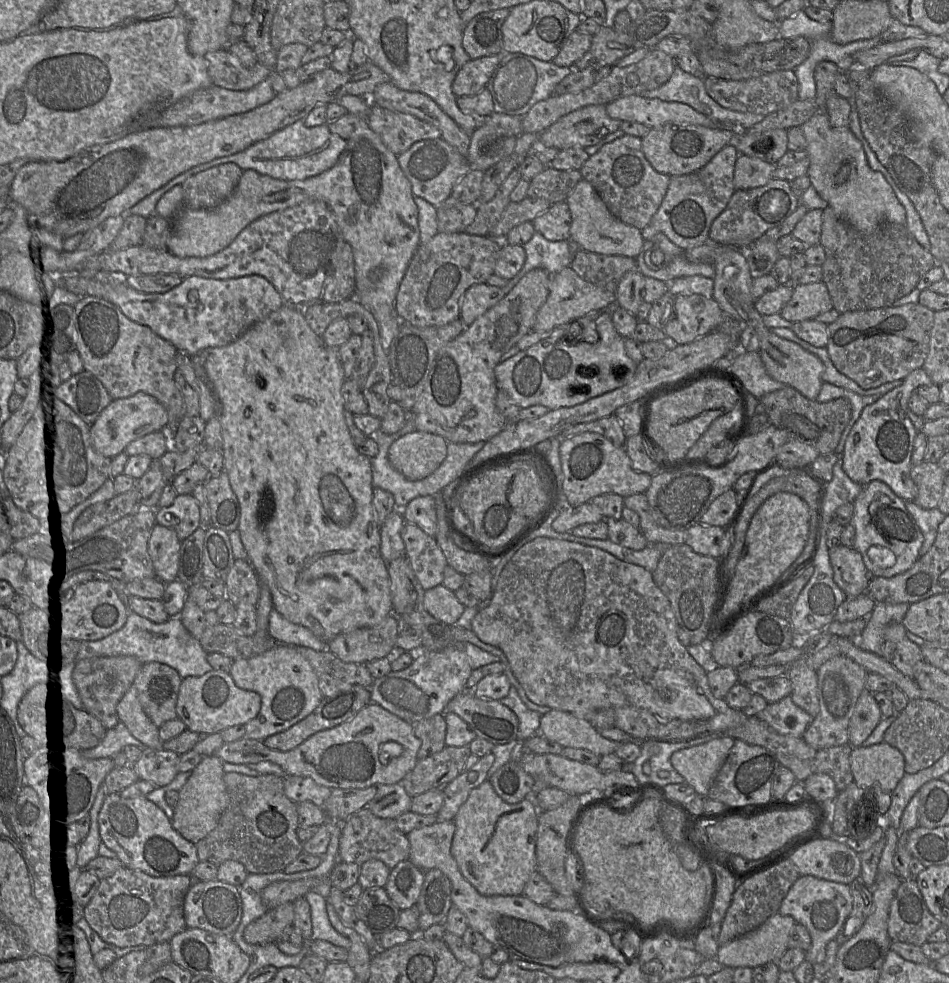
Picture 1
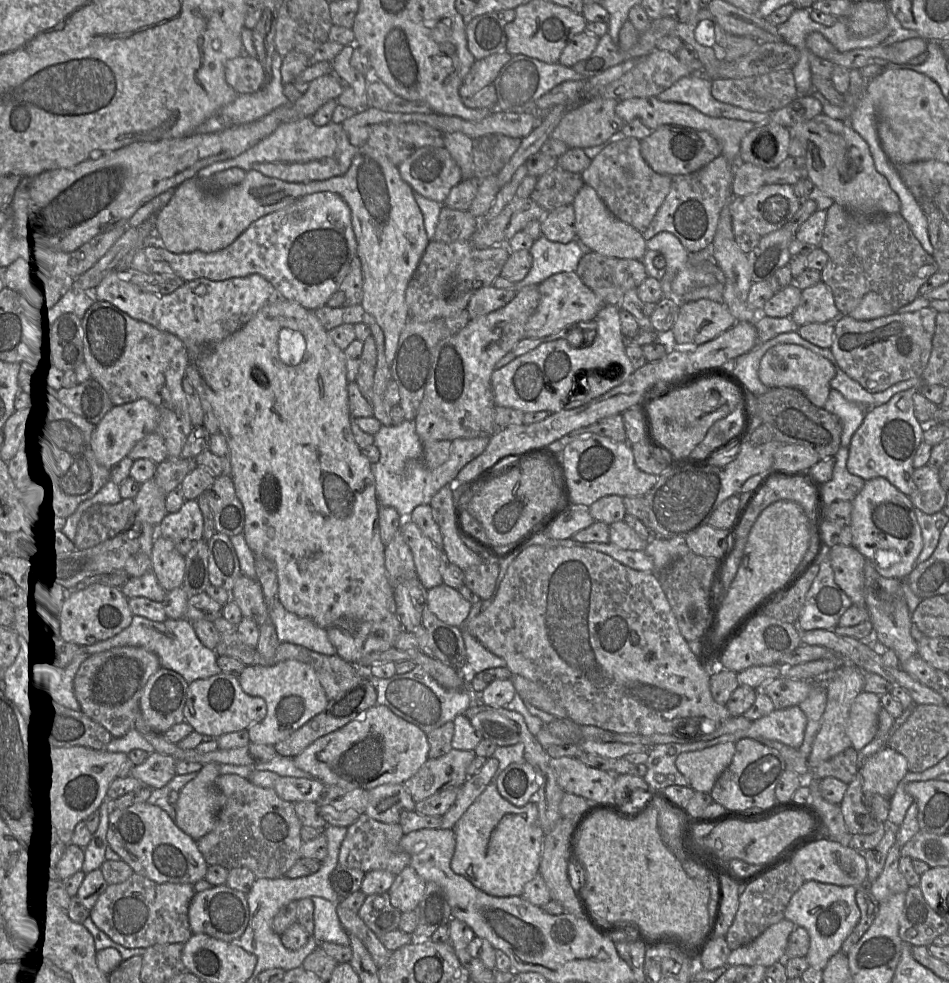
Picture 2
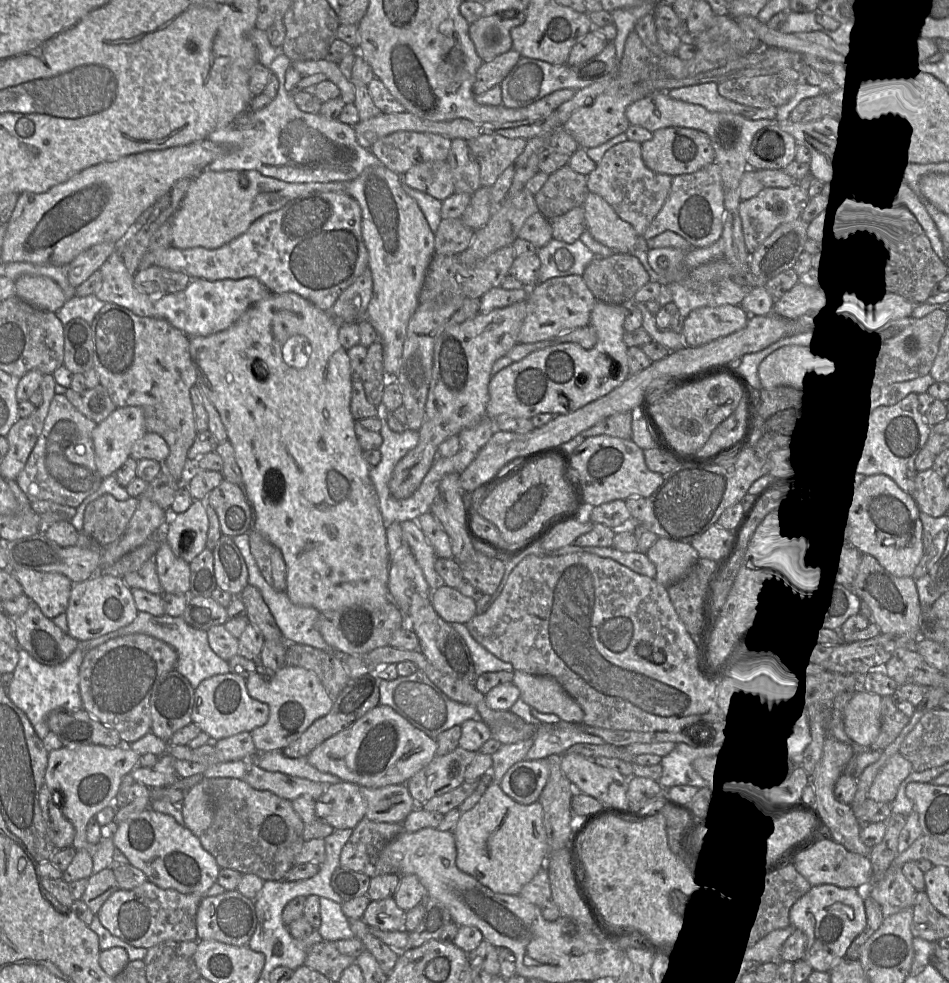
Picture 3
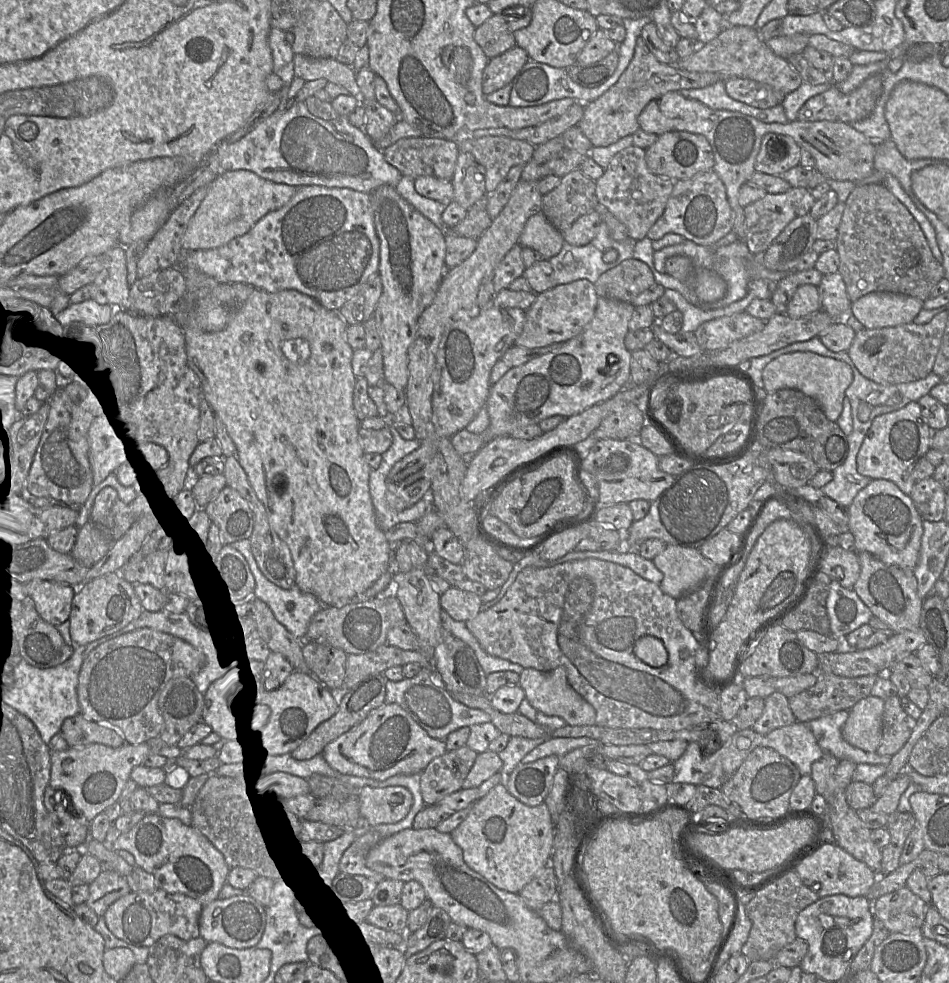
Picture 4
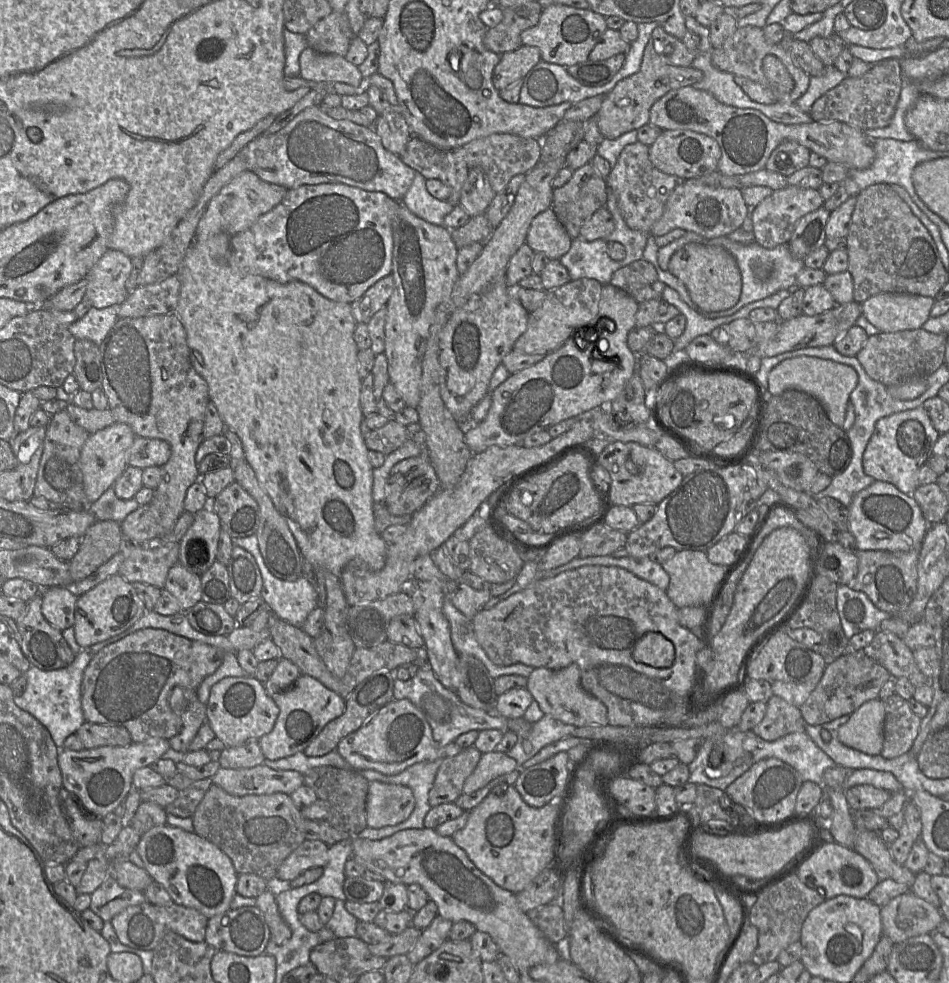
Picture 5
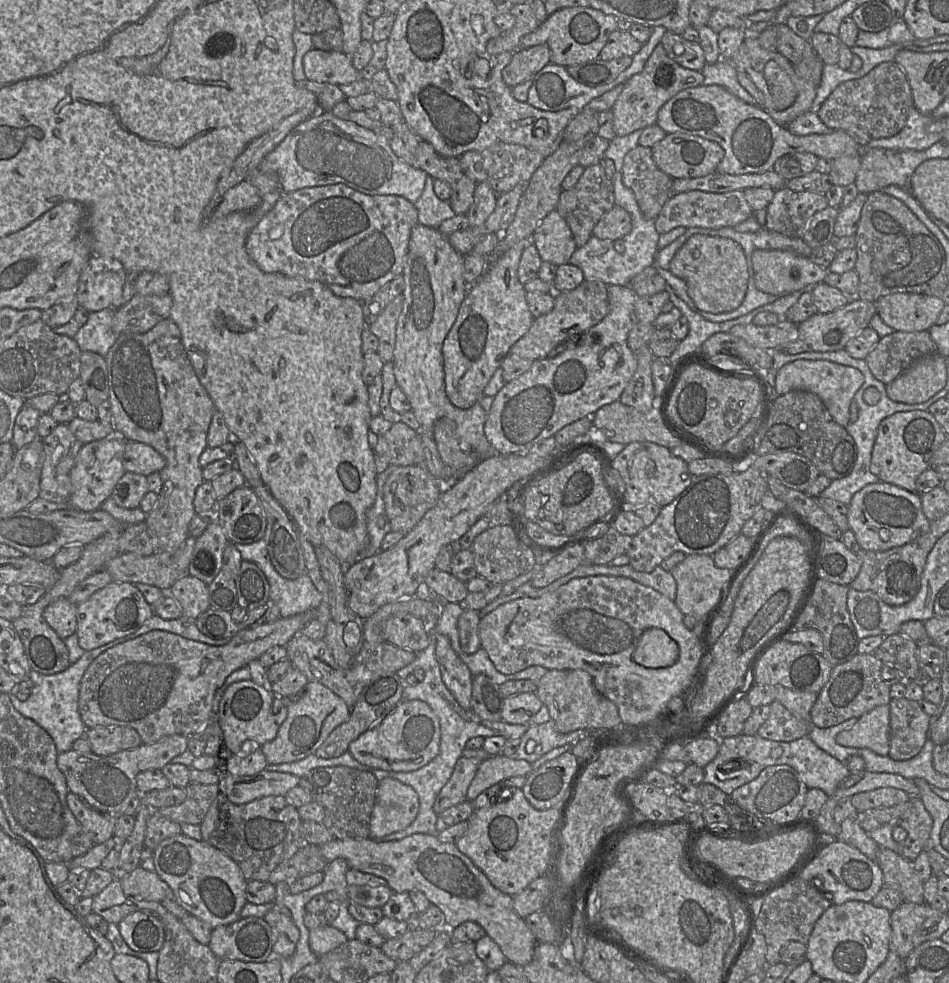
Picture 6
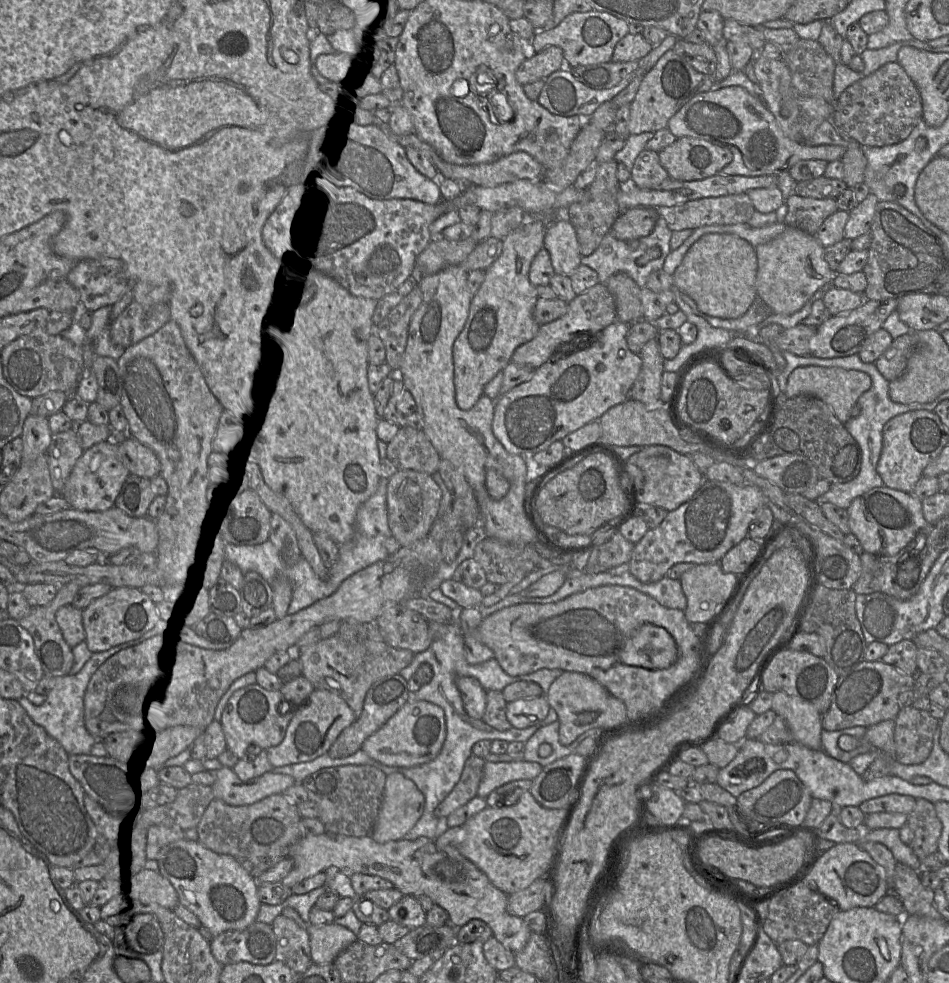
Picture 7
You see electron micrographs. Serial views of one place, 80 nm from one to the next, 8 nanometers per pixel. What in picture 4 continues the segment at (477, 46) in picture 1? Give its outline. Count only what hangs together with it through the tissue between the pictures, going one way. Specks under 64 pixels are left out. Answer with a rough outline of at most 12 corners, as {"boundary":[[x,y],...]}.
{"boundary":[[512,8],[476,27],[474,39],[490,60],[515,47],[533,9]]}

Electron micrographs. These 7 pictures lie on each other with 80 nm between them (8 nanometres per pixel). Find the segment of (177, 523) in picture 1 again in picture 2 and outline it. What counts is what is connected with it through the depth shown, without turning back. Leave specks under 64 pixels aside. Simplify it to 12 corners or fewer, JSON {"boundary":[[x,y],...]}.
{"boundary":[[197,500],[167,513],[158,534],[184,557],[203,538]]}

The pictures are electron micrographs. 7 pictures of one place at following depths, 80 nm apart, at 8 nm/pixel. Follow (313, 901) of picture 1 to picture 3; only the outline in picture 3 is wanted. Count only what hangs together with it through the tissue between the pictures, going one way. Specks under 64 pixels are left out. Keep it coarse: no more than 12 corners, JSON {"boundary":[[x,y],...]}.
{"boundary":[[319,897],[322,939],[355,938],[341,904]]}

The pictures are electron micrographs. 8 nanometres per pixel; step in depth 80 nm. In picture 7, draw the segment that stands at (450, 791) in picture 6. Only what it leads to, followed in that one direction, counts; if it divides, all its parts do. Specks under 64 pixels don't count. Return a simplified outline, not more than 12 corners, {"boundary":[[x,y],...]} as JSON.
{"boundary":[[471,755],[461,777],[435,809],[437,817],[477,796],[485,760]]}

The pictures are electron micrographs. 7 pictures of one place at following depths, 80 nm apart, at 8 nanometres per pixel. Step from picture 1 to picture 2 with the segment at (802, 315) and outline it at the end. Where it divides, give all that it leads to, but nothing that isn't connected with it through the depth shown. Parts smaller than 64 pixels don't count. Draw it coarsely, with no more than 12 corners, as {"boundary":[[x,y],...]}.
{"boundary":[[820,281],[802,290],[788,317],[798,326],[826,323],[839,314]]}

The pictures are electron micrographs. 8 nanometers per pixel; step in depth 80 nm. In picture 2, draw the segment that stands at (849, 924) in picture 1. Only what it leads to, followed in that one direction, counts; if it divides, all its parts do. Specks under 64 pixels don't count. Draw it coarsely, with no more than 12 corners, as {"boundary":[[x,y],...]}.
{"boundary":[[870,883],[856,888],[860,919],[842,944],[845,955],[870,928],[879,901]]}

